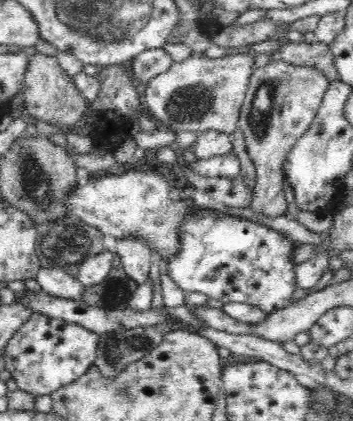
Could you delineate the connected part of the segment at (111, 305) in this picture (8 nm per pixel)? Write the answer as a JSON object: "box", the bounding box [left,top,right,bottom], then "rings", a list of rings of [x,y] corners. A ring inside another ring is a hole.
{"box":[81,267,137,310],"rings":[[[124,267],[111,268],[100,284],[85,287],[81,301],[102,310],[124,310],[137,284],[125,273]]]}

